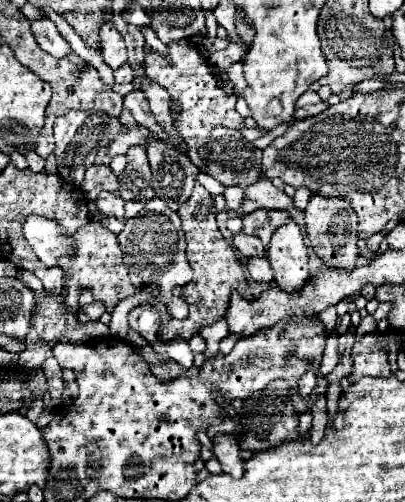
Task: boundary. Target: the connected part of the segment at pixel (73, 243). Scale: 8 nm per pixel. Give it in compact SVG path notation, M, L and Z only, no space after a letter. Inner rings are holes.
M28 216L24 224L24 238L46 266L60 266L64 270L64 276L68 278L64 290L90 290L94 300L104 302L106 312L112 312L120 300L138 292L138 288L128 278L126 266L122 264L122 250L116 234L106 230L100 222L90 220L86 226L68 236L54 220L44 216Z

